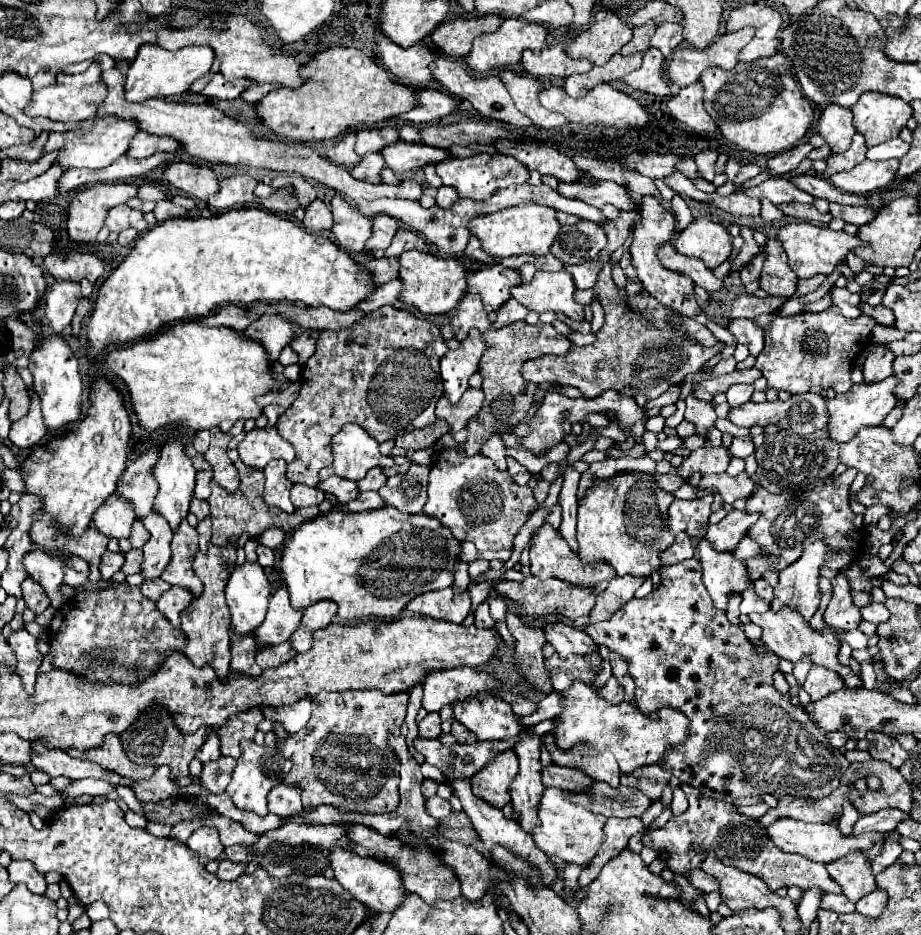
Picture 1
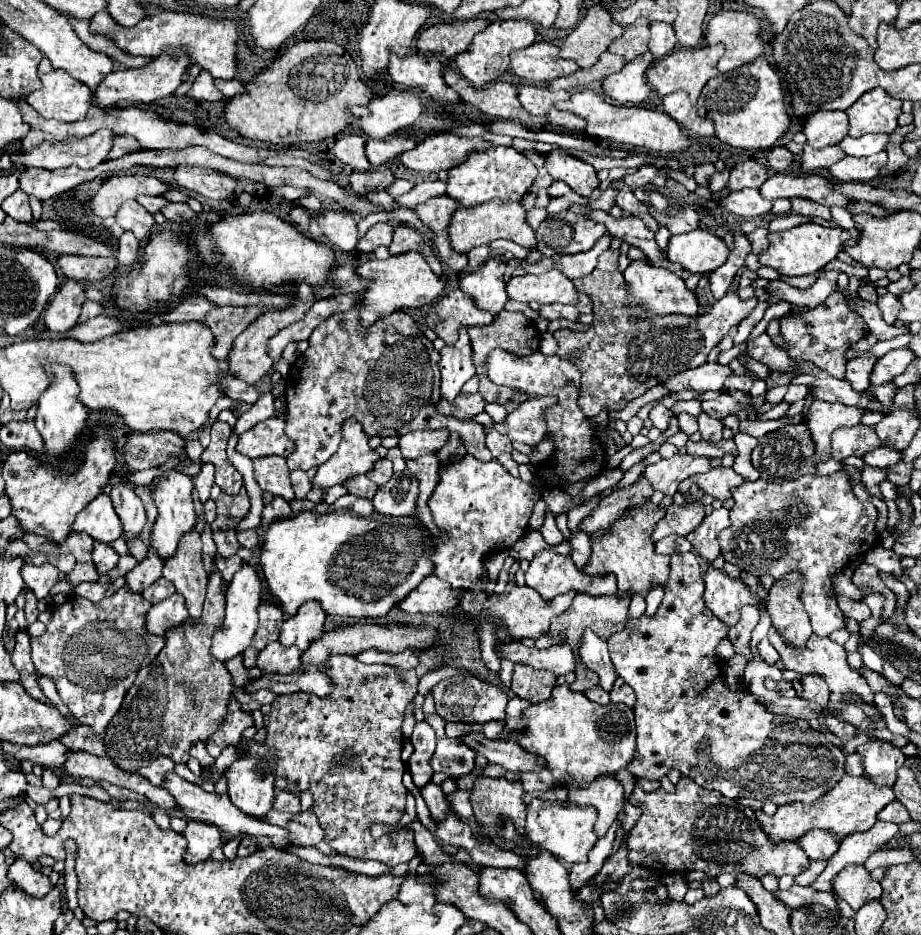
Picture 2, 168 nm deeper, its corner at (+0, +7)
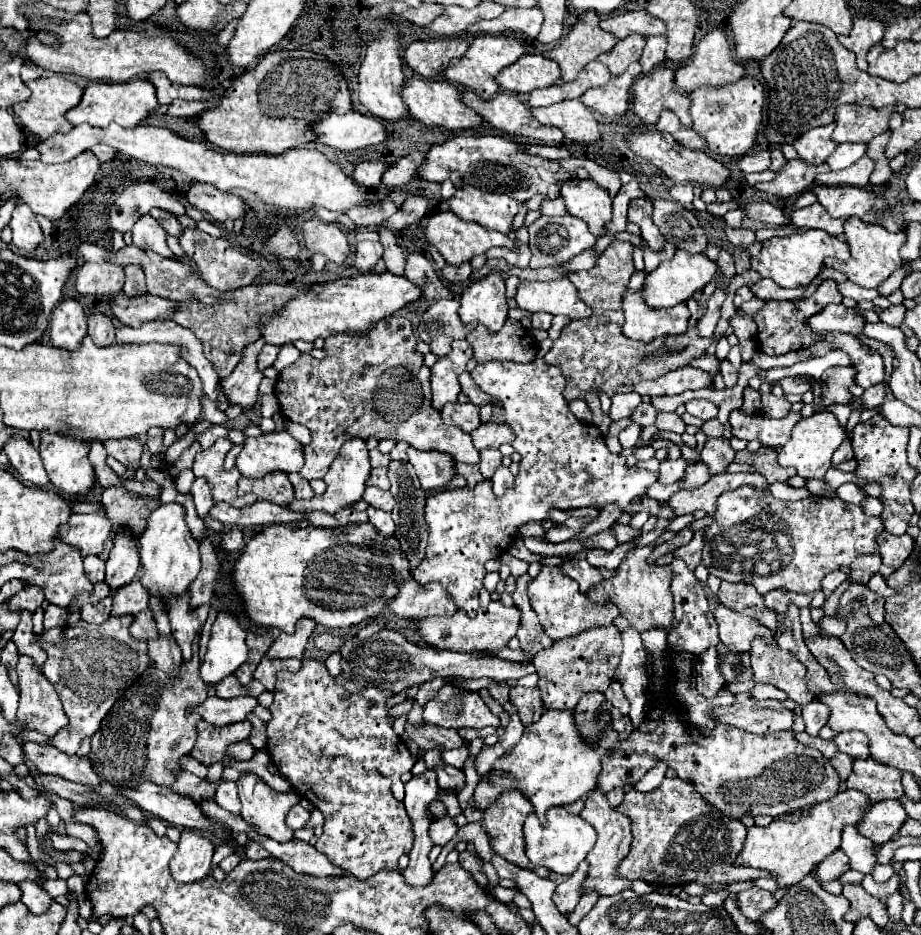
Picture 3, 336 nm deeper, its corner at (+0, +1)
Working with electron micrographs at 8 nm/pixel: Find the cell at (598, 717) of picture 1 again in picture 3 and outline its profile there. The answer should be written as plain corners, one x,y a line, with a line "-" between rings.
548,709
538,723
526,727
520,743
512,749
510,755
500,757
492,771
502,771
502,779
494,781
482,777
476,791
474,801
478,807
492,805
504,791
520,791
534,807
534,813
542,817
546,809
574,803
576,799
586,797
596,787
596,775
600,773
600,757
610,753
610,747
618,743
618,733
612,725
606,729
604,737
598,745
586,745
576,727
574,727
574,713
568,711
552,711

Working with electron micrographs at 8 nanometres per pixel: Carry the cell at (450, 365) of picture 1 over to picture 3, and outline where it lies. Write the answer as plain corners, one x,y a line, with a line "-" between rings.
454,341
452,351
446,357
440,357
432,367
432,407
442,411
450,401
456,401
460,395
458,377
464,373
466,363
472,359
472,349
468,341

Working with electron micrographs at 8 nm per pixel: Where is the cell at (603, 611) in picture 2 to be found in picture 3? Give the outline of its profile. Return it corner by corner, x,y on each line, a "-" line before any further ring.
614,625
590,629
578,637
556,641
552,647
534,655
532,665
538,673
538,689
542,693
544,709
574,709
582,693
606,691
616,675
622,655
622,639

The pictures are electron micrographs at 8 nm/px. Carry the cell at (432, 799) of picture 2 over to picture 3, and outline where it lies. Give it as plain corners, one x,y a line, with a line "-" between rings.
448,815
430,823
430,839
434,845
440,845
440,847
444,847
456,835
456,831
458,827

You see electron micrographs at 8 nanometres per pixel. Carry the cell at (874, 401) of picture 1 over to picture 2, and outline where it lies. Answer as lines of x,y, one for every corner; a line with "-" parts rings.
814,399
804,419
816,443
814,461
826,461
830,457
832,433
842,425
844,427
860,425
860,419
864,413
866,411
862,411
860,407
848,407
842,403
828,403
822,399
820,401

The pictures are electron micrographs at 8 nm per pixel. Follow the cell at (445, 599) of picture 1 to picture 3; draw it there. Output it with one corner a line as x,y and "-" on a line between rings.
408,577
400,585
398,597
394,597
394,601
390,601
388,607
398,617
406,617
406,619
434,617
434,615
442,617
442,615
456,613
456,607
452,605
452,597
446,593
446,589
442,589
442,585
430,583
426,591
420,593
412,577

